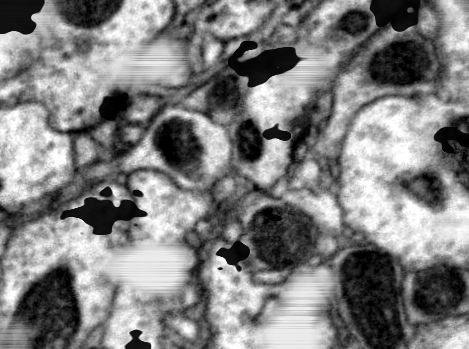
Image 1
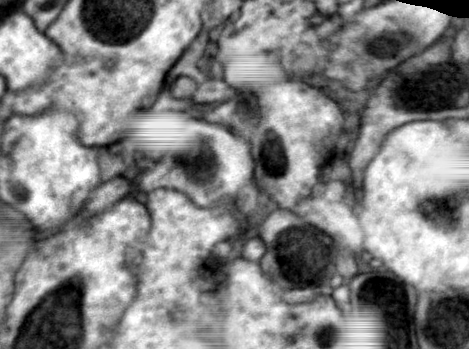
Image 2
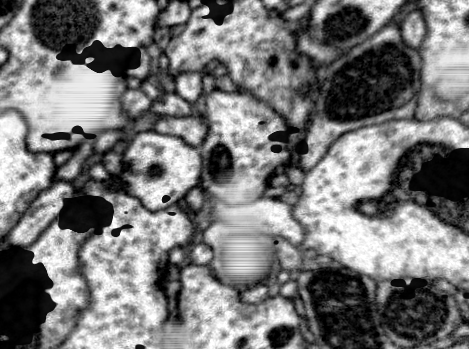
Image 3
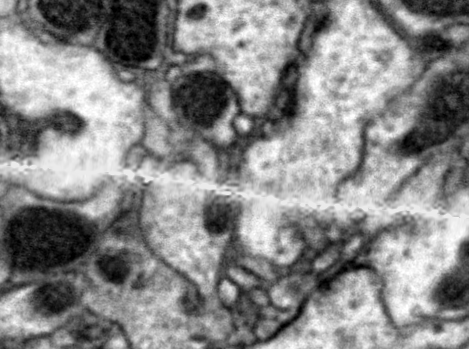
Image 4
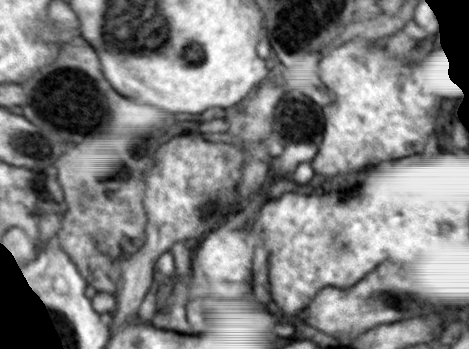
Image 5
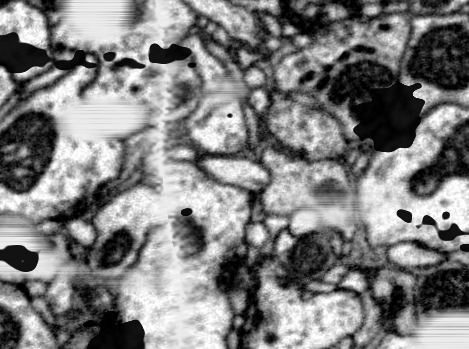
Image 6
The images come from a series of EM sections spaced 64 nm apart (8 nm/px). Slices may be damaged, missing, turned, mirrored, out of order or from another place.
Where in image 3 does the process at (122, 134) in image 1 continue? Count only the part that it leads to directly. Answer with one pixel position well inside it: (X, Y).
(113, 162)

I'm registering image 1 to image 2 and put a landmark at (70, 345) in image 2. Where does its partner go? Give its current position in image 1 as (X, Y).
(65, 328)

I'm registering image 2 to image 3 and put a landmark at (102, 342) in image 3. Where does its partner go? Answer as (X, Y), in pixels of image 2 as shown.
(142, 337)

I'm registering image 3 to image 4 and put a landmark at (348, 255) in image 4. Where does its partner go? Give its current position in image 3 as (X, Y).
(79, 156)

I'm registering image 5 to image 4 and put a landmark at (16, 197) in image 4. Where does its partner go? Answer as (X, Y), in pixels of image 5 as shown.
(84, 57)

